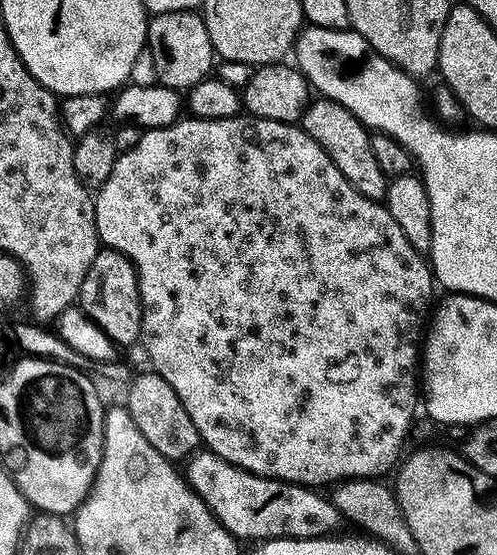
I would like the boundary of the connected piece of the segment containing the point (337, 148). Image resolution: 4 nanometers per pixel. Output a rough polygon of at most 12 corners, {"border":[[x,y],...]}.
{"border":[[312,100],[301,127],[371,201],[386,198],[371,133],[341,103]]}

